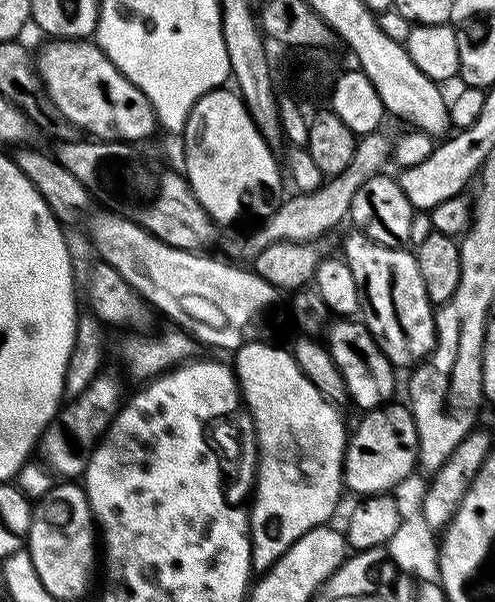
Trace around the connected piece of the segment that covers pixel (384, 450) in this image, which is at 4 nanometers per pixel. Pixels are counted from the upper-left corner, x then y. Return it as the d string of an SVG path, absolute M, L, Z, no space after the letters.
M361 413L356 431L351 431L344 447L344 484L356 496L392 492L400 481L410 477L418 466L419 448L417 419L408 414Z

